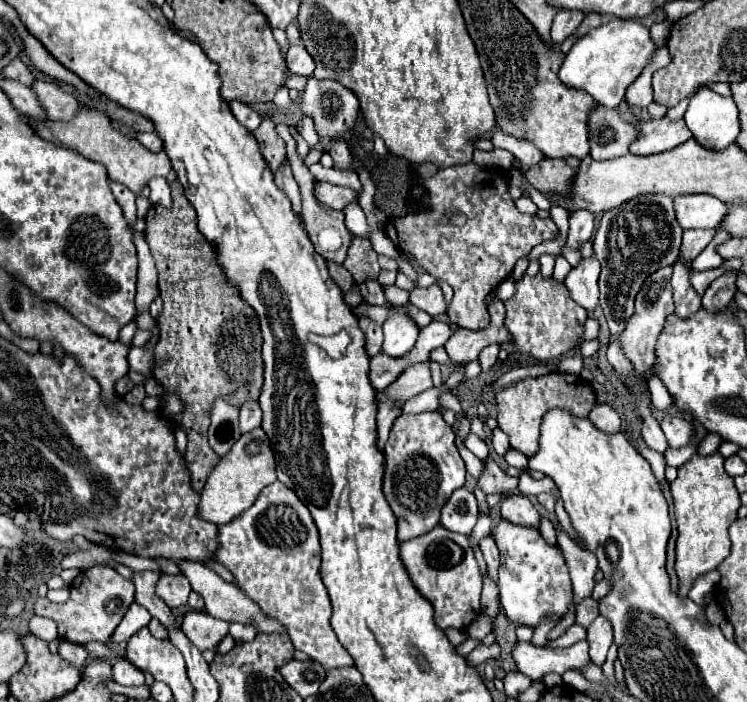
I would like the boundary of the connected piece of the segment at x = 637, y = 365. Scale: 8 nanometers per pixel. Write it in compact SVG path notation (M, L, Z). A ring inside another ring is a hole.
M662 267L662 269L658 269L656 273L652 273L652 275L644 281L642 289L638 291L636 309L634 309L634 315L628 319L626 329L624 329L618 337L610 335L610 343L612 343L612 341L618 341L618 343L622 345L626 359L632 361L632 365L634 365L634 373L642 373L642 377L648 375L648 371L652 369L652 365L654 365L654 361L656 361L656 339L658 339L658 335L660 335L662 329L664 329L666 317L674 313L670 275L672 275L672 267Z

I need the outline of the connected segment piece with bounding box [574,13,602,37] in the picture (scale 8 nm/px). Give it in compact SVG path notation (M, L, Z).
M590 13L590 15L586 15L584 21L582 21L582 25L574 31L574 37L584 37L588 31L592 31L594 27L598 27L600 23L602 23L602 17L600 17L598 13Z

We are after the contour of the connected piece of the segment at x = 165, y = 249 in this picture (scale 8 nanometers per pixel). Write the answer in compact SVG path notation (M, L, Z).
M178 181L170 183L172 187L172 201L174 207L166 209L160 205L152 205L148 215L146 215L146 243L150 247L150 253L156 261L158 269L158 289L160 297L164 301L164 311L158 319L160 327L160 339L156 345L156 371L154 377L156 381L162 383L164 393L176 393L184 405L186 413L180 413L176 417L170 417L172 423L176 425L178 421L188 433L188 449L186 449L186 465L192 473L194 489L200 491L210 475L210 471L218 465L220 457L210 449L208 445L208 425L210 425L210 407L216 397L226 397L234 405L242 405L244 401L258 399L260 387L262 387L262 373L264 373L264 363L260 355L260 345L262 345L262 335L260 335L260 323L250 305L246 305L238 291L232 289L224 275L222 269L216 263L214 257L214 247L208 245L204 235L196 227L196 211L184 197L184 189Z

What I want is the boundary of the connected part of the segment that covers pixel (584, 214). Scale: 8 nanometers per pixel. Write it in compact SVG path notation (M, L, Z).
M574 211L570 215L570 229L566 245L572 249L580 249L584 241L590 241L594 233L594 215L588 211Z

